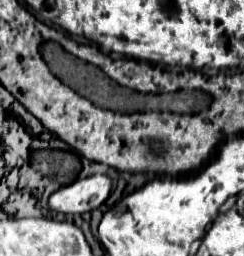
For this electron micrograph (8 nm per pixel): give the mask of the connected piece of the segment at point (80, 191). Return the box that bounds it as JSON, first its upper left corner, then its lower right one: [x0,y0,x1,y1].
[49,174,112,214]

